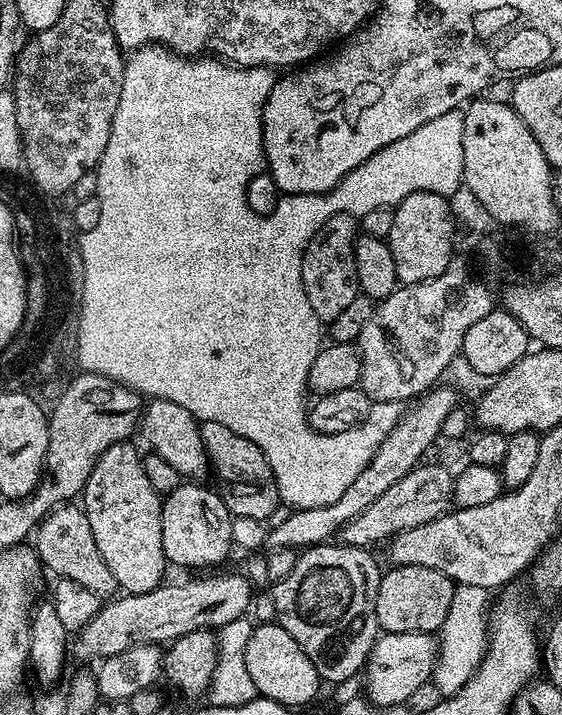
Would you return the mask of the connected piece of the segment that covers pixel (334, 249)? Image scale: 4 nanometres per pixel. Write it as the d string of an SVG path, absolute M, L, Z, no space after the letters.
M341 212L339 216L324 222L322 230L310 238L302 258L302 286L314 314L321 322L331 322L346 310L354 298L361 295L358 270L354 262L354 246L358 235L357 217Z

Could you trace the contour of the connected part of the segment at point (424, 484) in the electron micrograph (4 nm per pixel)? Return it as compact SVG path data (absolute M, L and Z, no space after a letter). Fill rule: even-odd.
M428 463L417 464L410 470L410 474L398 478L398 482L390 486L390 490L385 490L377 500L370 502L370 506L366 506L366 510L362 510L358 518L343 524L338 533L339 543L348 544L352 548L368 548L380 543L383 545L400 532L422 526L449 511L453 503L453 473L448 473L440 464Z

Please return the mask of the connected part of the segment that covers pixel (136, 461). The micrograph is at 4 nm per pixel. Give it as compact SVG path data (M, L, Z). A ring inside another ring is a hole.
M132 442L110 446L92 467L92 473L82 493L82 507L90 518L90 530L94 530L94 542L98 542L98 550L102 558L106 558L106 566L110 566L117 585L125 593L149 592L160 587L165 579L166 561L162 550L161 503L161 493L154 491L149 480L146 479L141 453L136 453Z

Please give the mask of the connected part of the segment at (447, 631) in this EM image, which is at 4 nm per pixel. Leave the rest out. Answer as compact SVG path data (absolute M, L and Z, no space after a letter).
M459 584L447 610L446 621L438 633L440 651L432 669L431 681L438 686L443 697L450 697L473 676L487 648L489 634L488 608L489 589L480 586Z

